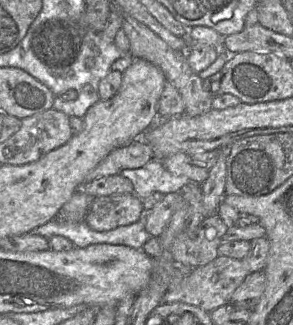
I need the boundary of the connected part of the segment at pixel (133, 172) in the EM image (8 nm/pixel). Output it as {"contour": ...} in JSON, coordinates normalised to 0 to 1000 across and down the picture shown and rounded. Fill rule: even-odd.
{"contour":[[[519,489],[478,517],[420,523],[410,538],[451,560],[457,600],[481,615],[505,609],[529,591],[560,600],[611,591],[652,560],[635,542],[580,532],[553,495],[536,489]]]}

